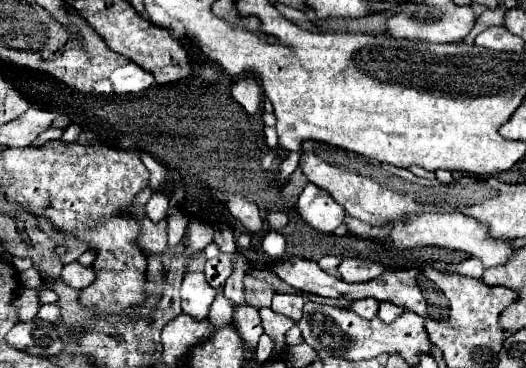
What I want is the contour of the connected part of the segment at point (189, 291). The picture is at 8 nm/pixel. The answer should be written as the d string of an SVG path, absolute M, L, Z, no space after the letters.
M186 273L180 287L182 311L196 317L206 319L208 309L216 297L216 289L206 281L204 273Z

